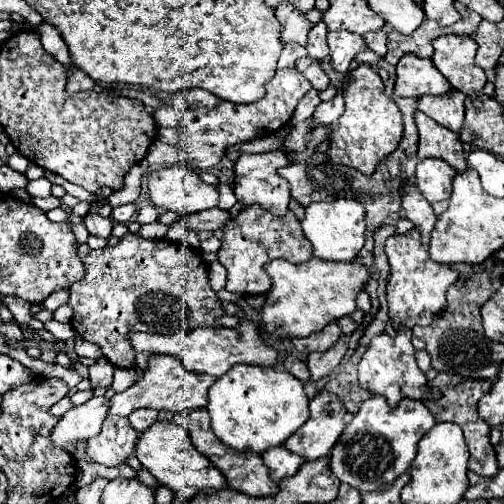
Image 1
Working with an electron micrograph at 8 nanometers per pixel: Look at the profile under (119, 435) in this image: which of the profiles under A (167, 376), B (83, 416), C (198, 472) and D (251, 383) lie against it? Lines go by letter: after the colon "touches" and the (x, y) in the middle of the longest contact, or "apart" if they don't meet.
A: touches (117, 415)
B: touches (99, 431)
C: touches (135, 443)
D: apart

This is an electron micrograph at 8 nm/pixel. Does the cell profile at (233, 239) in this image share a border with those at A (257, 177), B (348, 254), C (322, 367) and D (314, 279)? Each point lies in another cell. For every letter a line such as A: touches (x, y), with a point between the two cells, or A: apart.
A: touches (266, 209)
B: touches (306, 238)
C: apart
D: touches (280, 259)

